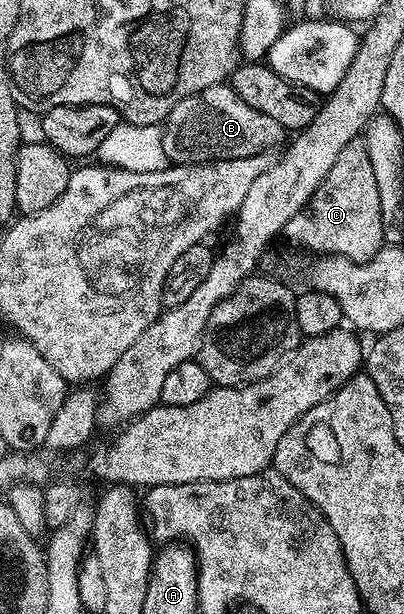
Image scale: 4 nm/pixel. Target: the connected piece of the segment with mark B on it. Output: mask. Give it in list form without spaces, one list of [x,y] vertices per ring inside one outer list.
[[[229,83],[213,84],[208,90],[200,90],[188,98],[184,98],[166,115],[162,130],[162,154],[171,165],[175,164],[211,164],[221,160],[236,158],[252,158],[269,153],[269,148],[278,144],[278,139],[284,136],[284,129],[268,114],[260,114],[260,110],[252,110],[240,94],[236,94]]]

